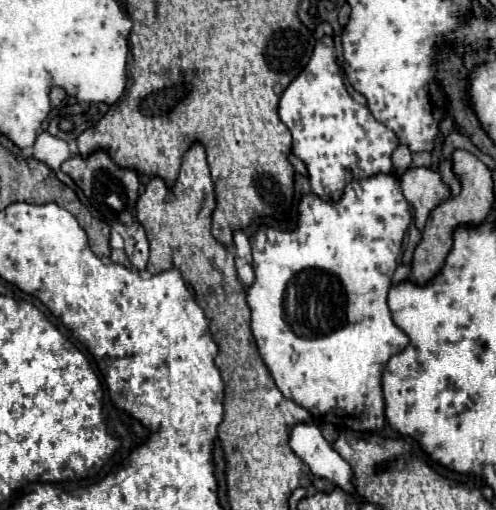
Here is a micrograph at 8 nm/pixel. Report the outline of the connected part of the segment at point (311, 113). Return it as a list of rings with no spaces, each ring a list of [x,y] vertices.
[[[332,37],[318,39],[308,65],[280,97],[280,119],[294,137],[292,153],[306,163],[312,193],[328,203],[338,201],[350,181],[390,173],[392,151],[398,145],[394,131],[376,121],[366,105],[358,105],[350,97],[332,49]]]

